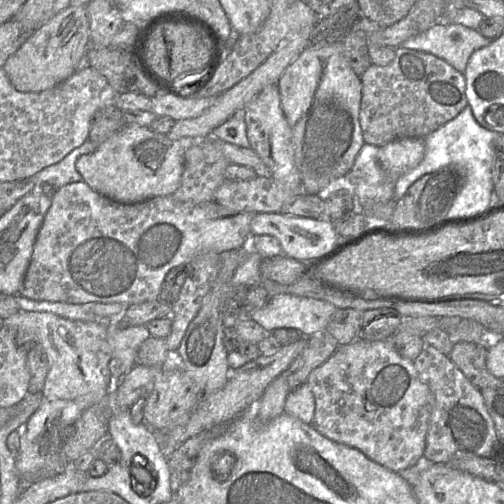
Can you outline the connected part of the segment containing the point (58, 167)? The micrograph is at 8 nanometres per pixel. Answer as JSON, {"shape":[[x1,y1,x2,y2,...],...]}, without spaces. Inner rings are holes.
{"shape":[[85,141,81,146,72,150,59,162,45,167,34,176,30,177,35,185,48,183,54,191,62,186,83,181,82,176,76,170,76,161,83,155,90,154,96,150,96,146,90,141]]}

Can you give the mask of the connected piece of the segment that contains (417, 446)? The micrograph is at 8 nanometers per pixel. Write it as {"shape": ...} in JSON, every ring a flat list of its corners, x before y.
{"shape":[[359,340,338,347,307,379,315,398,312,426,323,436,353,447,370,460,395,472,412,467,423,458,433,395,421,380,414,361,402,357,390,341]]}

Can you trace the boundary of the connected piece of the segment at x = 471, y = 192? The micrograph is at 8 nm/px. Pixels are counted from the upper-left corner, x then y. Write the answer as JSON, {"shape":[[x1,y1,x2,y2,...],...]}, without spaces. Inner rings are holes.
{"shape":[[467,106,454,119,425,137,424,157,414,167,415,171,420,167,419,175,416,177,416,182,395,202,388,226,422,228,430,226,445,217,470,216,492,207,496,202,492,180,492,166,495,161,493,141,501,134,483,128,473,116,471,107]]}

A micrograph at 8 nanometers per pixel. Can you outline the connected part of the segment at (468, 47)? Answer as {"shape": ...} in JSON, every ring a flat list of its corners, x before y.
{"shape":[[437,24,404,41,400,47,432,54,464,73,472,53,490,43,476,29,461,24]]}

